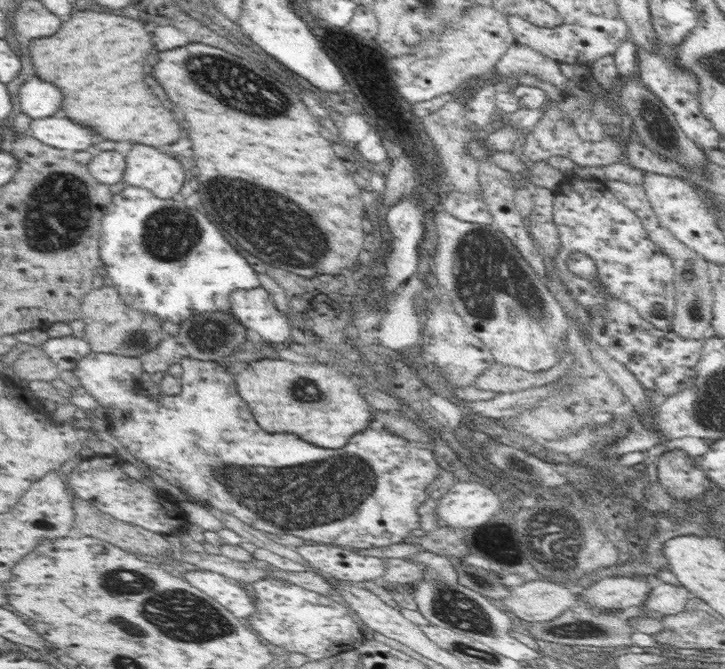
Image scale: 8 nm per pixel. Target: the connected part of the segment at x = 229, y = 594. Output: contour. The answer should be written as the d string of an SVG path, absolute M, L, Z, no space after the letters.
M189 567L189 570L198 570L198 572L186 572L182 574L182 578L188 581L192 586L201 590L202 595L206 597L209 601L214 602L219 608L224 608L224 610L230 610L234 616L238 618L246 618L246 616L252 616L256 612L256 606L252 602L252 598L246 594L246 590L240 586L240 582L236 580L230 580L227 576L214 573L214 572L204 572L204 570L195 569Z

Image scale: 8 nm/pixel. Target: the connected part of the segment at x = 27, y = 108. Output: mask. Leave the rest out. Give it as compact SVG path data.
M36 76L27 78L20 87L20 105L22 112L30 118L40 119L52 116L60 110L64 96L54 84L44 82Z

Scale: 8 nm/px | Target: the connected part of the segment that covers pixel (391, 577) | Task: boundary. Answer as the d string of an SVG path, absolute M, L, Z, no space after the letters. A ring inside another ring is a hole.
M410 559L386 560L386 573L382 574L379 581L380 587L394 590L398 586L414 583L422 578L425 573L425 565L420 562L411 562Z

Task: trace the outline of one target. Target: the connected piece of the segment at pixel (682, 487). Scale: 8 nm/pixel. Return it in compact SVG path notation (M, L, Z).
M666 447L656 460L658 482L673 498L691 500L706 494L706 473L695 470L688 458L684 451Z

